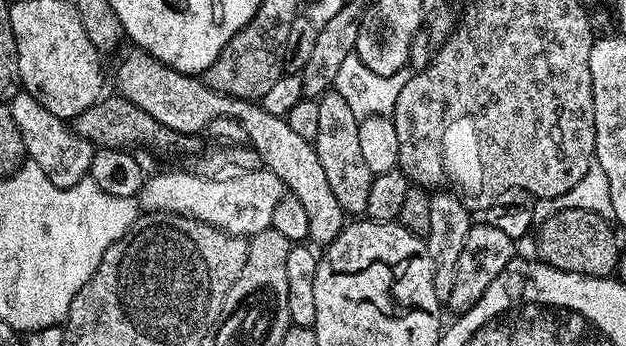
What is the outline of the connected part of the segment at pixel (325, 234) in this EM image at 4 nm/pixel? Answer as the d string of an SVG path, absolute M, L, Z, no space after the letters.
M130 47L119 59L114 77L118 80L117 92L121 96L136 103L140 111L148 111L148 115L152 115L156 123L172 127L172 131L198 135L212 119L228 116L238 120L247 131L249 144L259 152L263 166L282 181L289 196L300 199L304 212L308 215L309 240L315 246L325 247L334 242L336 235L340 235L343 225L347 224L348 214L340 207L339 200L331 190L315 149L315 142L292 131L284 117L268 115L261 104L253 101L241 101L212 91L197 76L176 71L137 47Z

